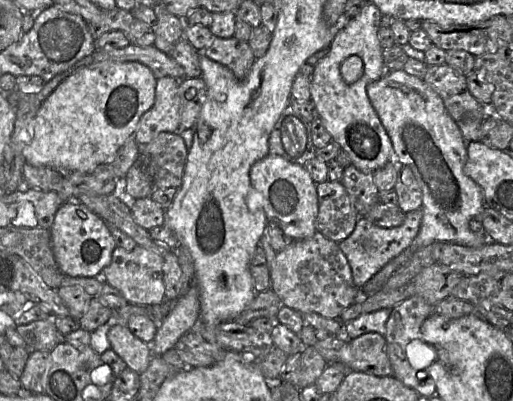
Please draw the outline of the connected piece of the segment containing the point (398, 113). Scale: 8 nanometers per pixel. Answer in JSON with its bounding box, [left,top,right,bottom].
[359,70,488,295]

